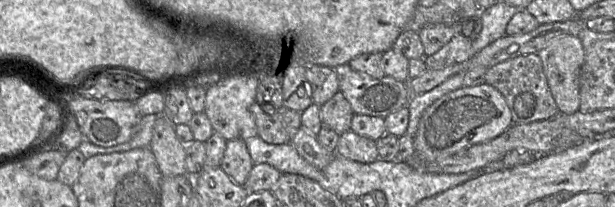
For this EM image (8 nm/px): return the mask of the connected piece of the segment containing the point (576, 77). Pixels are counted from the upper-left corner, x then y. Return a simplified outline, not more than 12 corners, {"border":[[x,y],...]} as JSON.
{"border":[[560,35],[538,52],[560,114],[579,111],[584,48]]}

